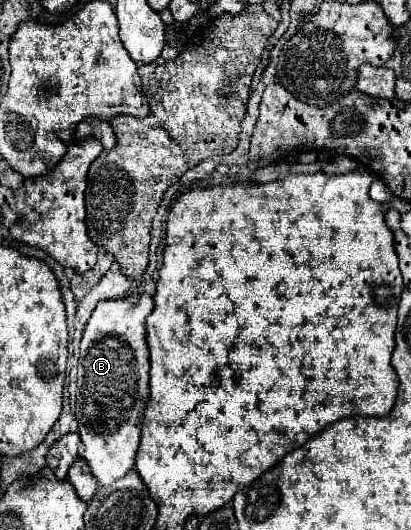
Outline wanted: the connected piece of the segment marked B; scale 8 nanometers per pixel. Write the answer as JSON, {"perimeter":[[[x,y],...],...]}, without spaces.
{"perimeter":[[[130,294],[118,300],[102,300],[92,312],[90,322],[84,328],[78,358],[78,390],[76,390],[76,418],[80,422],[78,432],[84,444],[82,456],[90,464],[90,470],[102,486],[112,484],[134,468],[136,452],[140,446],[144,410],[148,404],[148,378],[150,378],[150,350],[146,344],[146,318],[154,310],[154,298],[150,294]]]}

